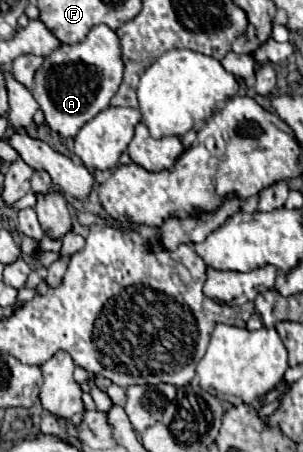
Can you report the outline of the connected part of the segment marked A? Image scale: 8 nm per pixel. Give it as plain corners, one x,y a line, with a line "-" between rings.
97,25
87,33
85,41
77,45
61,45
57,51
45,57
41,69
35,73
35,87
31,93
45,113
47,125
67,143
87,121
109,107
111,97
121,85
121,77
123,61
119,39
107,25

